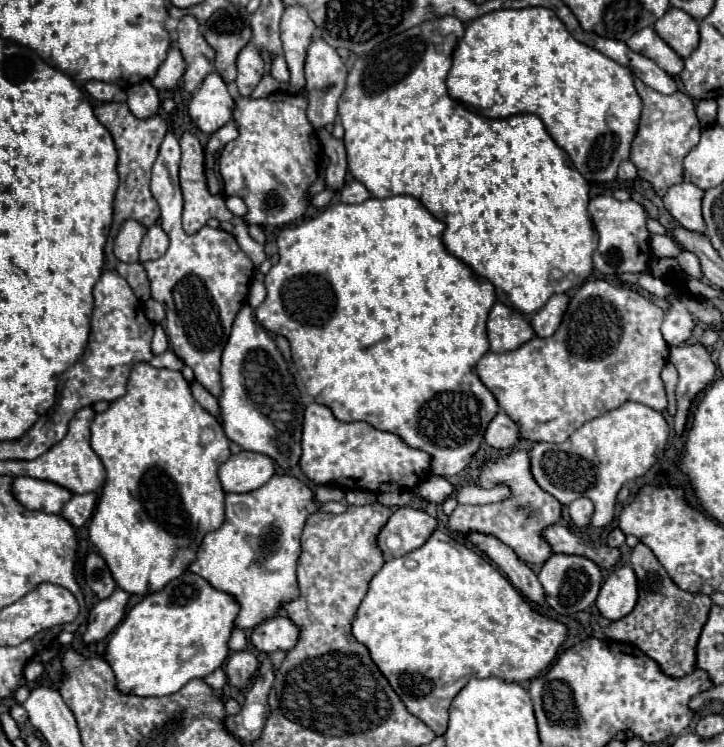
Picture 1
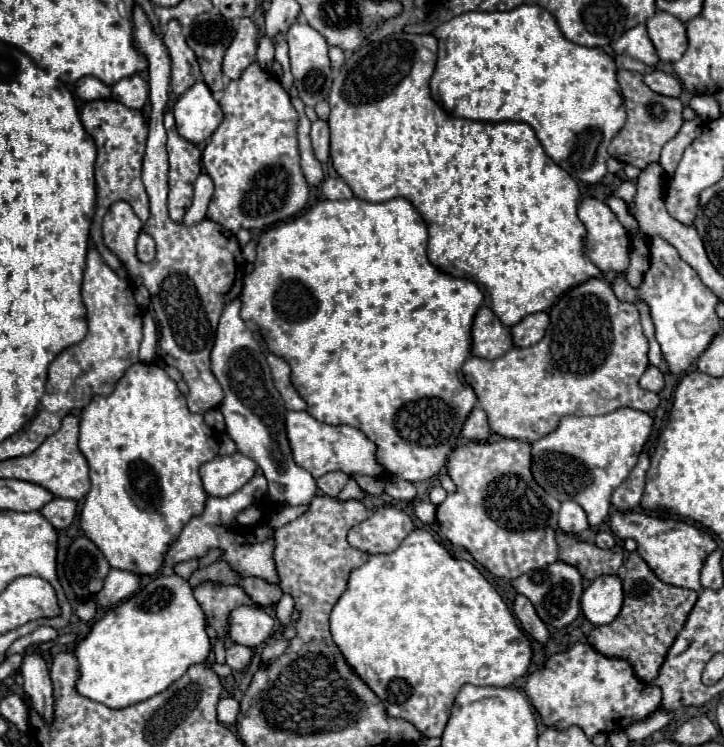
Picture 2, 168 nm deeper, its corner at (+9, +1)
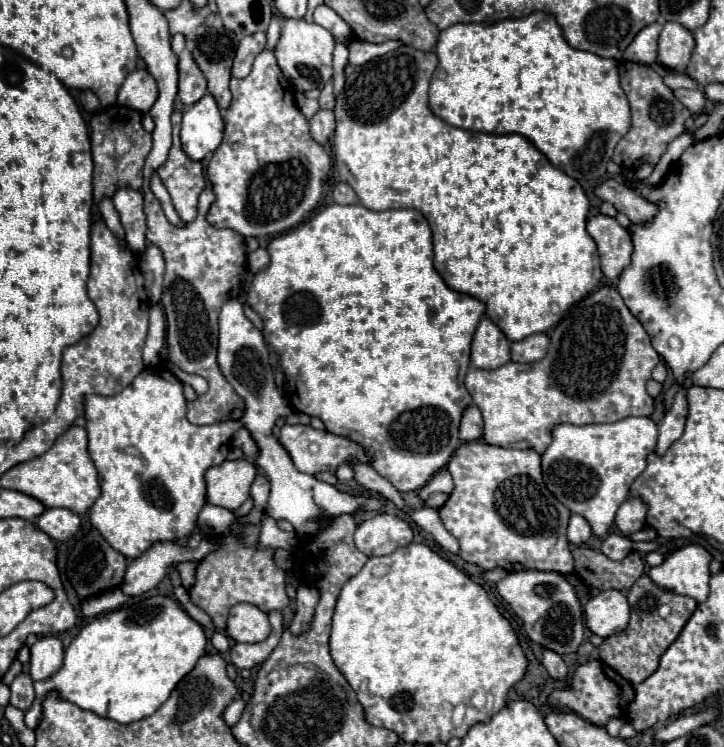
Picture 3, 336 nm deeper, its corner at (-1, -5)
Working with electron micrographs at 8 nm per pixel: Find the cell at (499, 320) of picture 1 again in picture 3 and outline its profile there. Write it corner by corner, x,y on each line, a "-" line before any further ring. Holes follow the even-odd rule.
483,318
475,330
471,344
471,366
481,370
495,370
511,360
511,350
503,332
489,320

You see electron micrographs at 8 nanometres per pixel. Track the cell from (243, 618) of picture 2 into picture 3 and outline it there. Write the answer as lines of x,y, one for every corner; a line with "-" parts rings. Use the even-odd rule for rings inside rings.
235,604
229,610
225,634
235,642
263,642
271,632
267,614
253,604

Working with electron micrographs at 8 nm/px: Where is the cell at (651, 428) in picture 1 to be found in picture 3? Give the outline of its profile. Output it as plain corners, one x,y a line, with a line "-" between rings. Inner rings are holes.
629,416
629,418
623,418
613,424
587,424
587,426
559,424
559,426
553,426
551,436
553,436
553,442
541,456
545,486
573,514
583,516
589,522
589,526
593,528
595,536
605,536
613,524
615,512
629,496
629,486
645,470
647,454
655,450
657,436
659,436
657,424
651,418

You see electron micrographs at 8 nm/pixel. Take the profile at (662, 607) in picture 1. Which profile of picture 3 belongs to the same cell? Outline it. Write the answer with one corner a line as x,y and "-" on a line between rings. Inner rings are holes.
647,574
631,586
631,590
627,592
627,600
631,606
631,620
621,634
609,636
599,646
599,656
609,668
619,672
625,680
629,680
631,684
639,684
657,670
661,654
679,636
681,628
687,624
693,610
697,608
697,602
693,598
661,590
651,582

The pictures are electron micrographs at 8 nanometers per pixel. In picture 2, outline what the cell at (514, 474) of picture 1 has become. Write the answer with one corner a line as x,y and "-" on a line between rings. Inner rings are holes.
495,440
457,446
447,462
447,474
457,484
457,492
449,494
441,508
437,506
437,526
441,524
441,534
449,542
469,550
473,558
491,574
507,580
515,580
529,570
545,568
557,560
555,528
559,502
533,480
529,448
531,446
521,440

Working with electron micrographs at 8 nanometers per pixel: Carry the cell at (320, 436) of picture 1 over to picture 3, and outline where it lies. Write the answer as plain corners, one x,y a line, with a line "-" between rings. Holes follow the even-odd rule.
285,424
281,428
279,442
291,456
295,468
305,474
317,474
323,470
335,472
339,464
349,464
349,458
357,458
359,462
367,464
367,454
363,454
363,450
359,450
359,446
355,442
351,442
349,438
343,438
343,436
335,436
327,430
315,430
311,426
301,426
301,424
297,424
297,426

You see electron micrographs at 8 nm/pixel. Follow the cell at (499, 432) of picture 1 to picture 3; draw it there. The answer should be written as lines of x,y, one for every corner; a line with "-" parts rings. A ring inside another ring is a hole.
471,404
463,410
459,438
463,442
471,442
471,440
481,440
481,436
483,436
483,418
479,414
479,408
475,404

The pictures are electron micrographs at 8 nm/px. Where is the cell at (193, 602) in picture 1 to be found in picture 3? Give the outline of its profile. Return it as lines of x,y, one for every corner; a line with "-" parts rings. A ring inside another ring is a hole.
153,596
147,600
131,602
113,612
105,612
89,622
65,650
65,666
47,680
35,682
35,700
25,712
25,726
35,730
43,720
43,700
55,692
59,700
67,700
81,710
95,712
97,716
111,718
119,724
133,724
151,716
171,694
175,684
193,670
195,662
207,652
207,636
203,626
197,624
187,612
169,596

